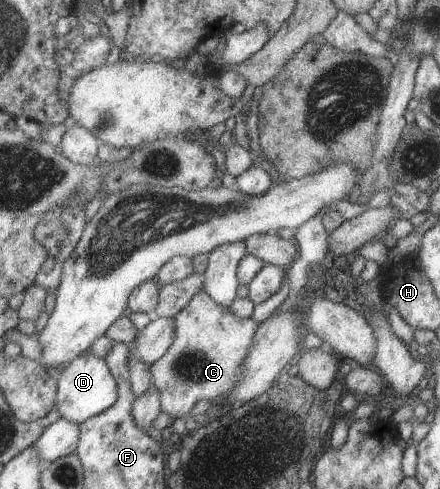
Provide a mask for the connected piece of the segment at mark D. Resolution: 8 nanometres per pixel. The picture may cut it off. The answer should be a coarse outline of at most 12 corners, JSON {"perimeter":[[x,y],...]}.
{"perimeter":[[104,359],[70,360],[56,381],[55,407],[79,425],[116,402]]}

